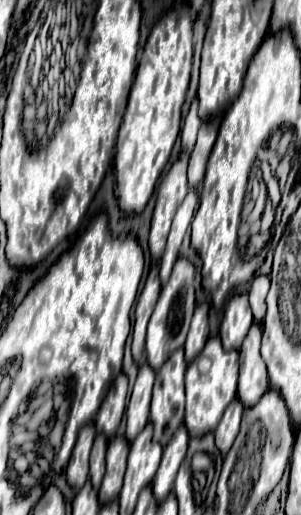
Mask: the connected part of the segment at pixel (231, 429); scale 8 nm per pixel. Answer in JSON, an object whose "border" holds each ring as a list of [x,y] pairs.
{"border":[[[233,400],[229,408],[225,410],[219,426],[215,428],[215,446],[221,450],[221,454],[227,454],[237,432],[239,432],[239,422],[243,414],[243,404],[239,400]]]}

